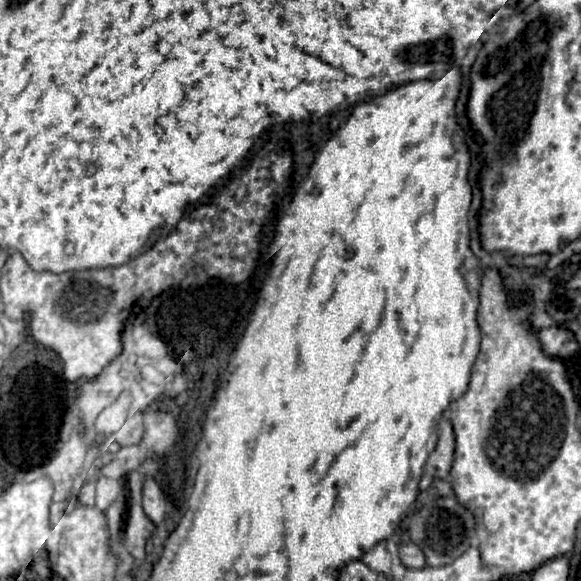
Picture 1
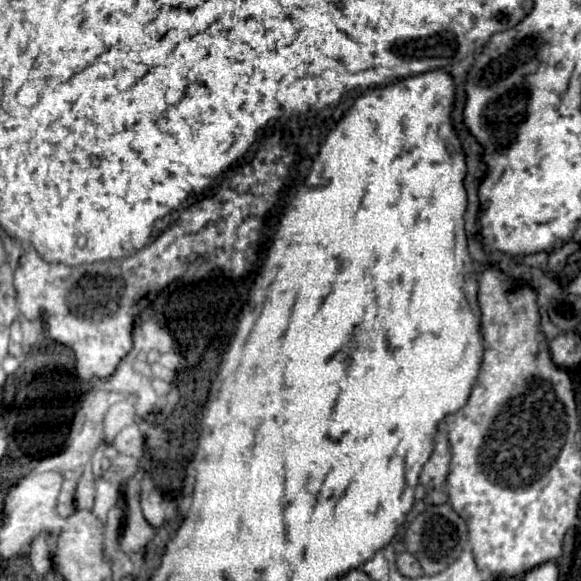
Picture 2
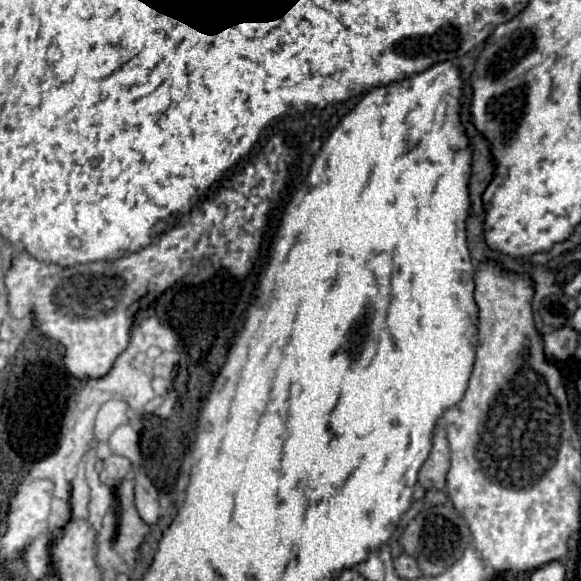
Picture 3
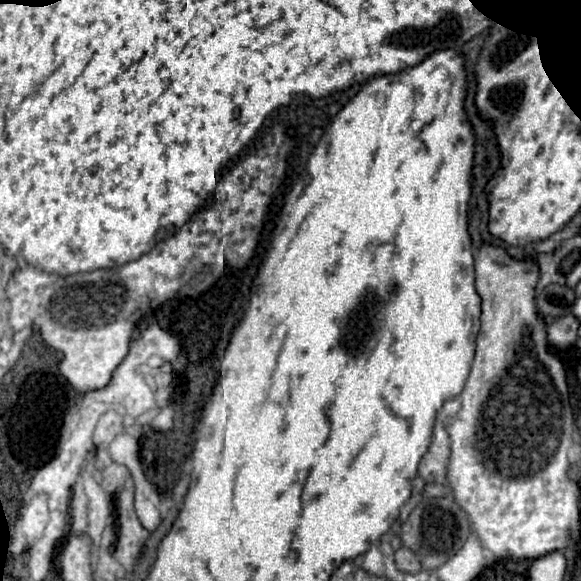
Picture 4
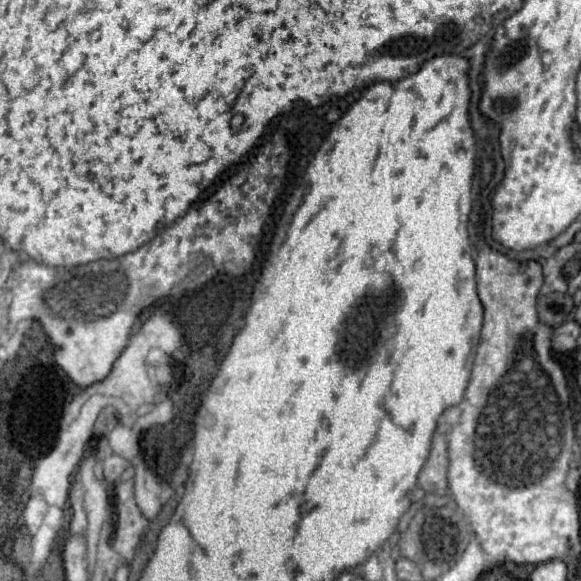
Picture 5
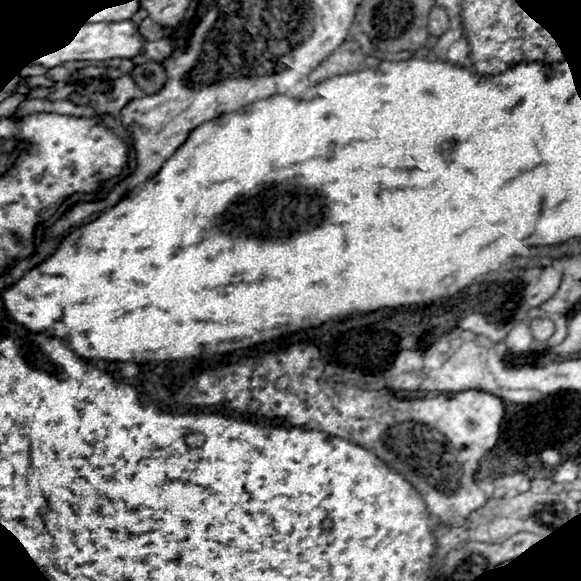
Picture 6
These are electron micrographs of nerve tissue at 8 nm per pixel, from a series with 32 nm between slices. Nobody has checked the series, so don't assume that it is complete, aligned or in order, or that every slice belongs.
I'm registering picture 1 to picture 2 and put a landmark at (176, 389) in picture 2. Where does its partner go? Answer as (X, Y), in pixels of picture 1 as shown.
(182, 379)

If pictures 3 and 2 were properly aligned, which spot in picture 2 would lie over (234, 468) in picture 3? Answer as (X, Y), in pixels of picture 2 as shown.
(237, 472)

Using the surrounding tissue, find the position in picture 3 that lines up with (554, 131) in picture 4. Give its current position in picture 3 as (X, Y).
(554, 140)

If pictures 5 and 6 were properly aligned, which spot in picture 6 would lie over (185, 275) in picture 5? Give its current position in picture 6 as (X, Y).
(348, 388)

